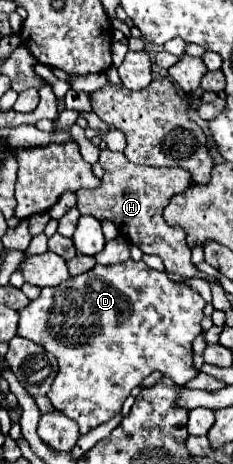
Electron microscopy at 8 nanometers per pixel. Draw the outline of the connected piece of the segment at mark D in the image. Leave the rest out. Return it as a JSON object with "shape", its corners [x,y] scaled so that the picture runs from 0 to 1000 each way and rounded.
{"shape":[[[545,558],[502,571],[408,571],[365,593],[305,597],[245,619],[176,623],[176,636],[82,670],[82,722],[193,748],[245,769],[253,804],[202,856],[245,886],[279,890],[339,916],[348,933],[382,933],[485,903],[519,886],[562,838],[657,800],[691,800],[777,834],[854,808],[828,791],[820,744],[871,713],[871,662],[871,640],[811,614],[742,610],[717,588],[657,584],[614,563]]]}

